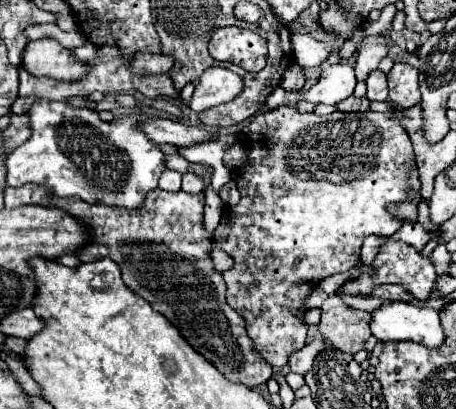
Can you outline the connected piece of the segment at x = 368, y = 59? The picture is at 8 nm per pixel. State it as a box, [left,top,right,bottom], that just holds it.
[348,28,387,81]

